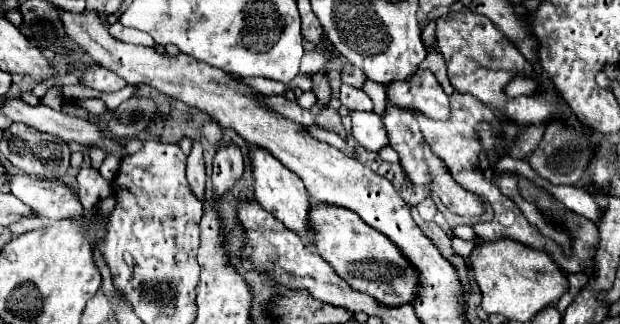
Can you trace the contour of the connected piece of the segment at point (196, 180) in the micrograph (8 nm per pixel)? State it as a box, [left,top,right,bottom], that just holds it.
[186,140,206,200]

